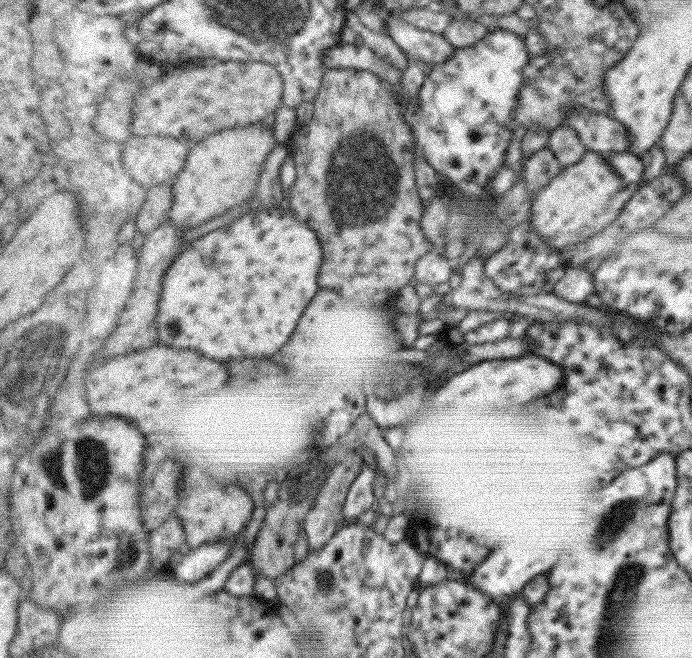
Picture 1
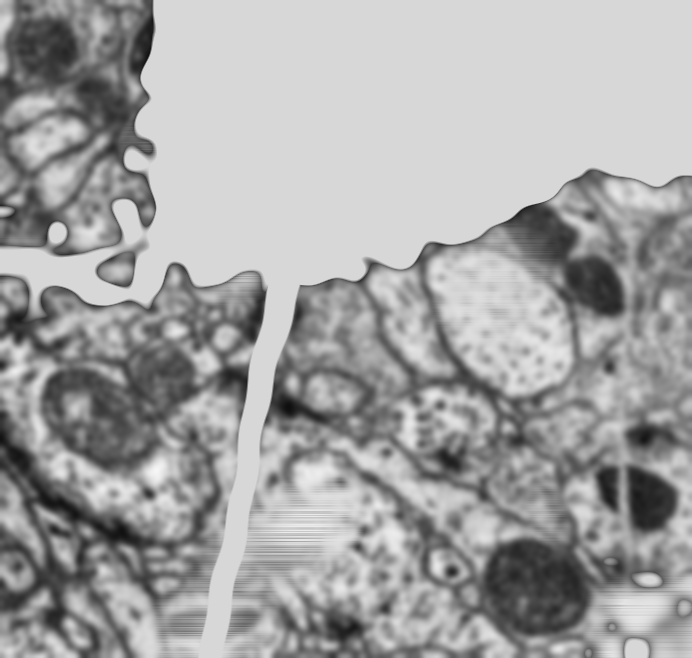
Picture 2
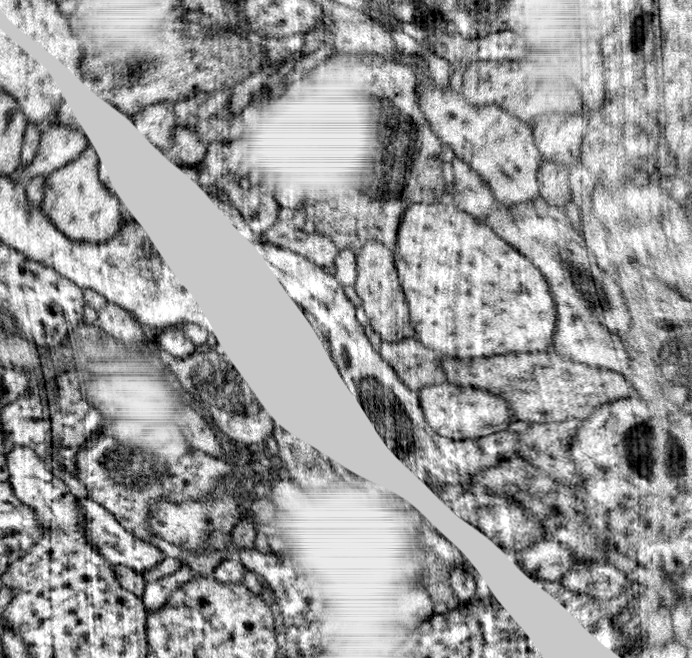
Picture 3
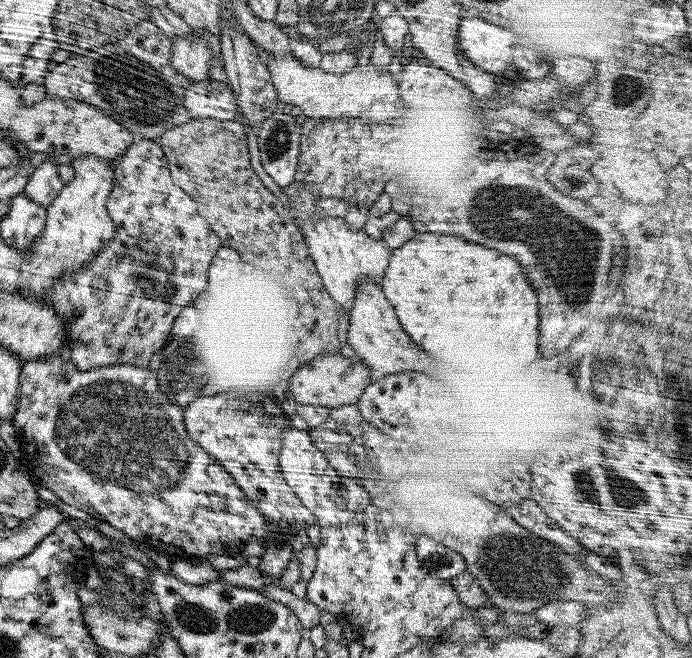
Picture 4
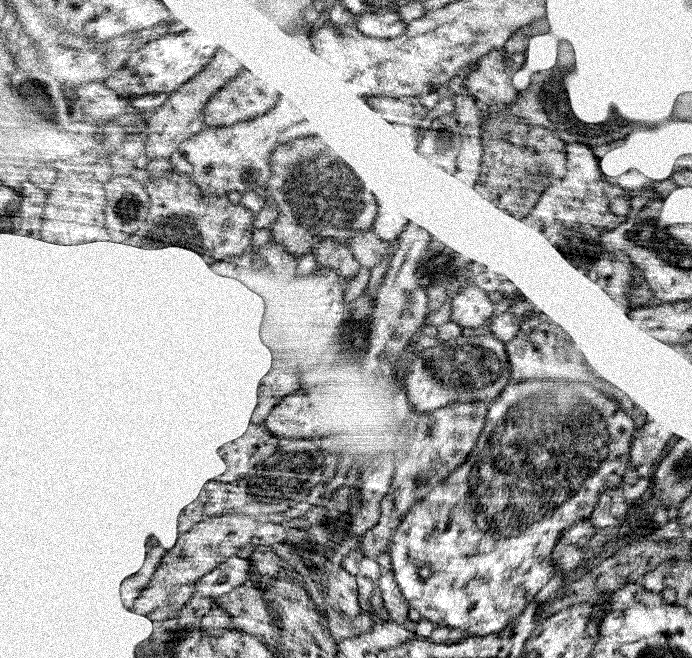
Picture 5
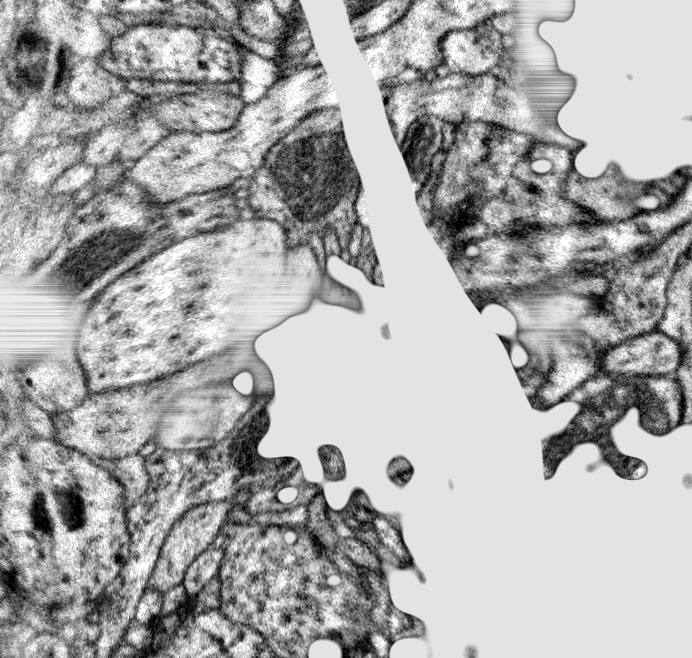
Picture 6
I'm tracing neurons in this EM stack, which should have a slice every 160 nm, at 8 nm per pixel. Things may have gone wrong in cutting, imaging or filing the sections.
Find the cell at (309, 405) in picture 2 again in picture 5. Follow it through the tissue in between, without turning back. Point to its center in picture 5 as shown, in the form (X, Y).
(309, 413)

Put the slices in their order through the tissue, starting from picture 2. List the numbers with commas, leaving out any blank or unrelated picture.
2, 4, 5, 6, 3, 1

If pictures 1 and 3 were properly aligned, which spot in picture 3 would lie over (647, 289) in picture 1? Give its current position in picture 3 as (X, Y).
(30, 318)

